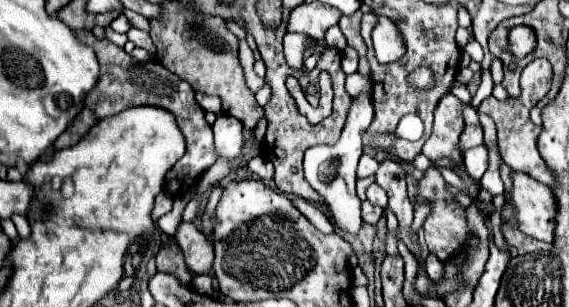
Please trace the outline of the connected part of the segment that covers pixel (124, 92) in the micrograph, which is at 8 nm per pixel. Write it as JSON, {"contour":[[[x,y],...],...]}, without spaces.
{"contour":[[[77,30],[75,34],[83,44],[93,46],[97,60],[99,60],[99,66],[101,66],[99,80],[97,80],[95,88],[85,98],[85,106],[91,108],[99,120],[113,116],[113,114],[119,114],[121,110],[125,110],[129,106],[145,106],[145,104],[161,106],[161,108],[175,114],[177,124],[179,124],[179,128],[185,136],[185,142],[187,142],[187,152],[173,166],[173,170],[167,174],[165,192],[171,198],[185,196],[195,186],[199,176],[205,170],[209,170],[209,166],[217,160],[215,146],[213,146],[213,130],[205,120],[205,110],[195,100],[195,90],[189,86],[189,82],[177,78],[175,74],[165,70],[165,66],[161,66],[159,62],[155,62],[155,60],[137,62],[121,46],[115,46],[109,40],[97,40],[91,30]]]}

